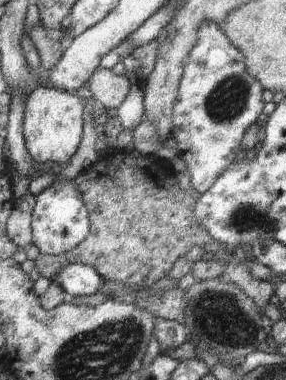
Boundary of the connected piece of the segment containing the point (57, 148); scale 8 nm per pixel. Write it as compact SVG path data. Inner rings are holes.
M39 86L30 91L24 110L25 146L34 163L66 163L82 139L82 114L87 101L58 88Z

